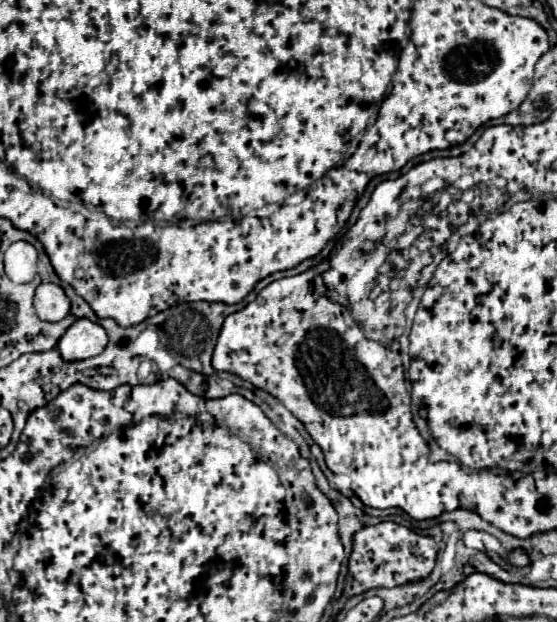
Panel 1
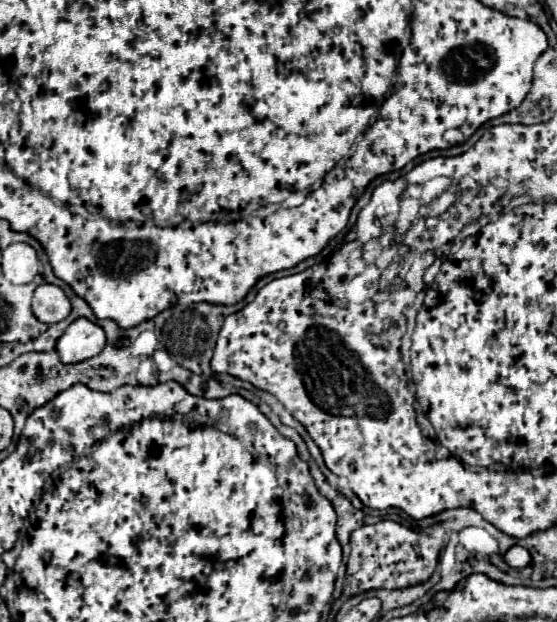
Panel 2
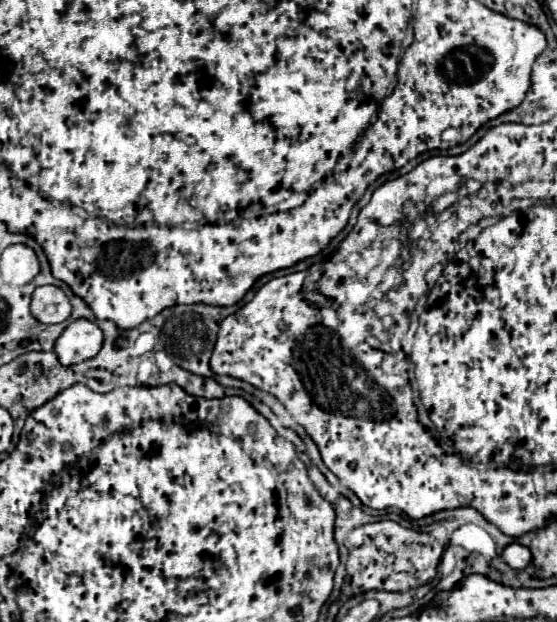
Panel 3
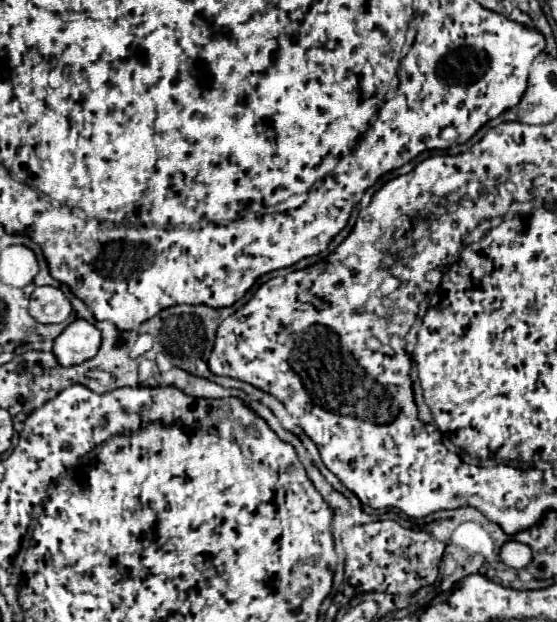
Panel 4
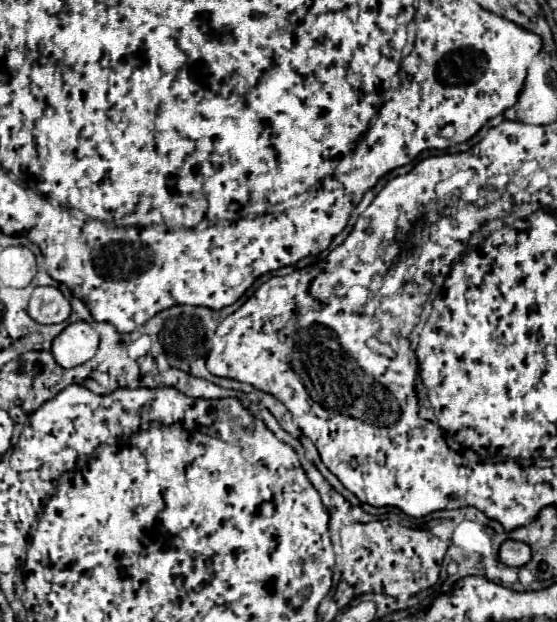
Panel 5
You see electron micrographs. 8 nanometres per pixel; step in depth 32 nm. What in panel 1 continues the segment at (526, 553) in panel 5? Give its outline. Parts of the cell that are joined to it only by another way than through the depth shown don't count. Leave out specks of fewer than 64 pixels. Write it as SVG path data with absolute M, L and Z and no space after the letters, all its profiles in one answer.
M514 548L510 554L508 554L508 564L512 564L512 566L526 566L526 564L530 564L530 558L528 558L528 554L522 550L522 548Z

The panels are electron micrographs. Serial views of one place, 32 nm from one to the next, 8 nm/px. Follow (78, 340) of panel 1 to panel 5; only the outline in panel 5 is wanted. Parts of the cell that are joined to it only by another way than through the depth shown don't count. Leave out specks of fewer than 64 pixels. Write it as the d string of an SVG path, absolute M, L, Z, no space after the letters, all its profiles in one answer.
M86 322L68 324L52 342L52 356L62 368L74 368L88 362L98 348L98 334Z

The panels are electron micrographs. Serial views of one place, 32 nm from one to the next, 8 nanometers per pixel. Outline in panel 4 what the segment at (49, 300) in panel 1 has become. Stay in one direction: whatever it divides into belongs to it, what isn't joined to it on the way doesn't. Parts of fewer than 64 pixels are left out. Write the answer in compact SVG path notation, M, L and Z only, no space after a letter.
M40 286L30 298L30 316L40 324L58 324L70 316L72 308L60 288Z

